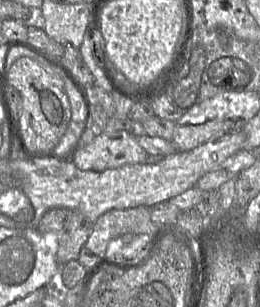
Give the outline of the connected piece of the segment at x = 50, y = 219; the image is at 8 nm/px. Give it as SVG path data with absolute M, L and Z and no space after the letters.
M68 208L47 210L37 226L39 232L54 232L58 239L56 259L59 265L77 260L84 247L92 224L79 211Z

